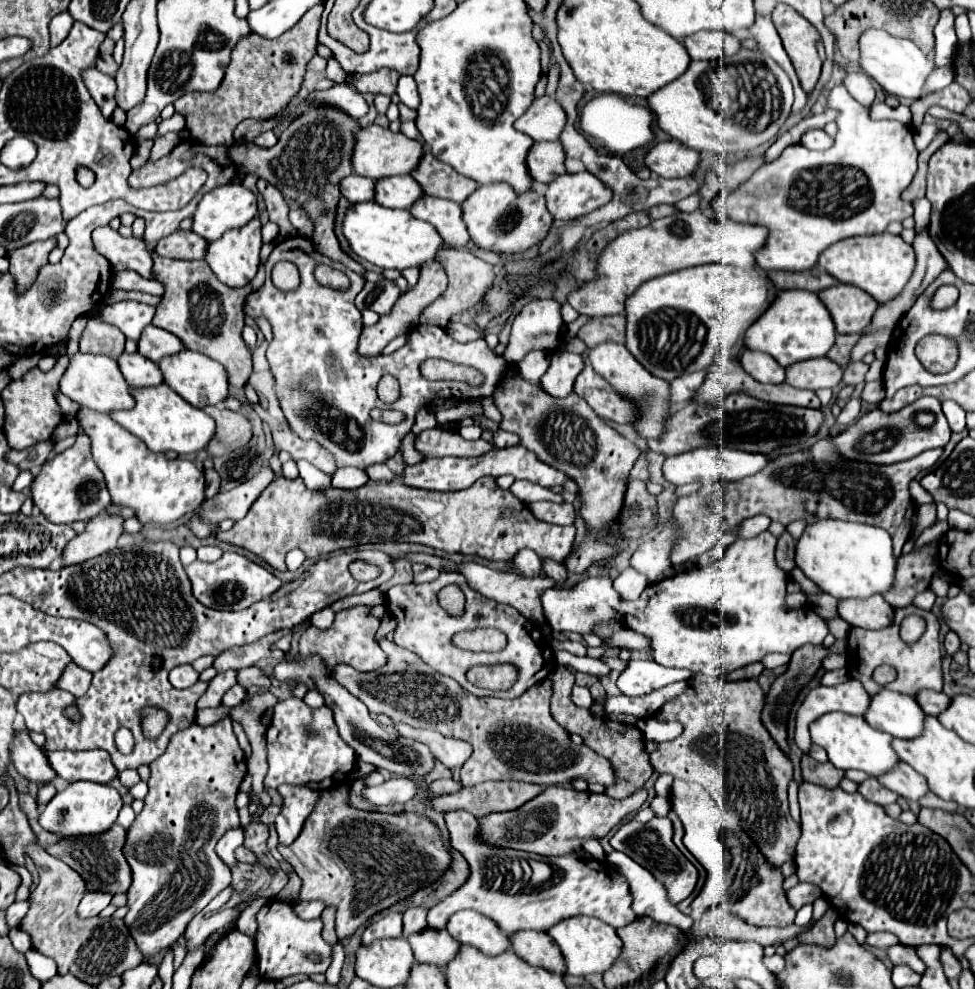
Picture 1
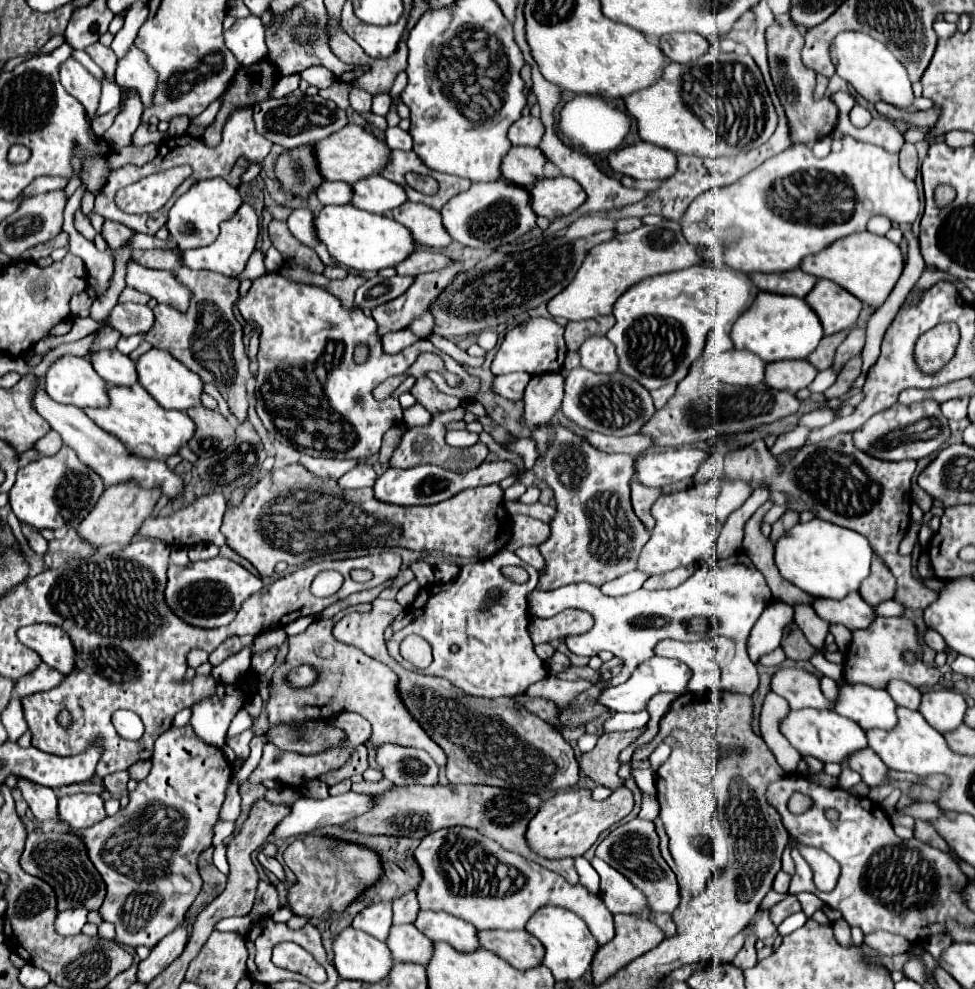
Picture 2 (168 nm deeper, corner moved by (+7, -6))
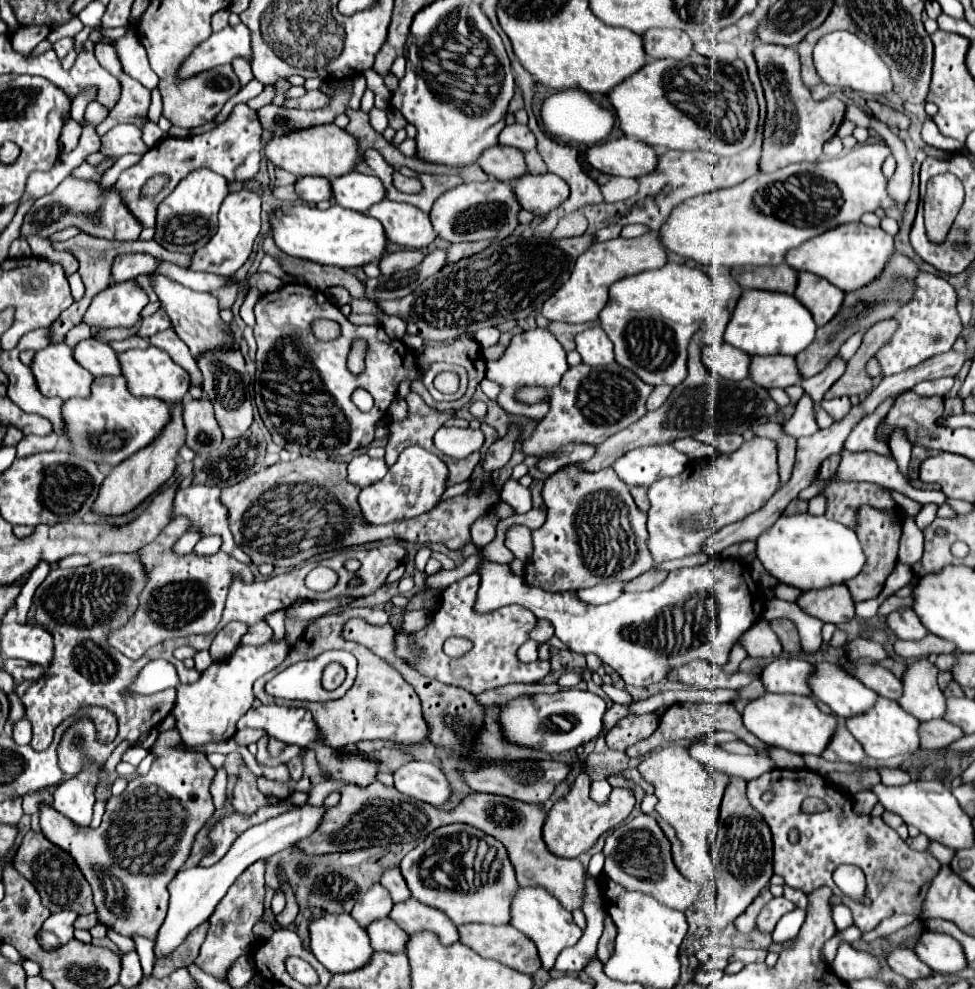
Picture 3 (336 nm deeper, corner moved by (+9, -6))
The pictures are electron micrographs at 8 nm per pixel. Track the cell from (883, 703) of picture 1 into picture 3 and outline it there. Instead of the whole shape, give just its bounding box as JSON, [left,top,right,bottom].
[812,661,876,719]

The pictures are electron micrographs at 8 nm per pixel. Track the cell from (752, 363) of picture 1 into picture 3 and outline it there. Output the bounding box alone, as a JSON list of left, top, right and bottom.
[702,343,750,381]

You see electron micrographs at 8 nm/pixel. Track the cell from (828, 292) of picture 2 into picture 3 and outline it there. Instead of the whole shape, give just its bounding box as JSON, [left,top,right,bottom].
[794,271,844,327]

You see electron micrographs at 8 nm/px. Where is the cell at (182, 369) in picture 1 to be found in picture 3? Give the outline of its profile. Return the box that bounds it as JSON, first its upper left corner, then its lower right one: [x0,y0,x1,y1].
[118,345,190,403]

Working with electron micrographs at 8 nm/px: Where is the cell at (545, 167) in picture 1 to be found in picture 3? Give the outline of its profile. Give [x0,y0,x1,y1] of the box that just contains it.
[476,145,526,181]

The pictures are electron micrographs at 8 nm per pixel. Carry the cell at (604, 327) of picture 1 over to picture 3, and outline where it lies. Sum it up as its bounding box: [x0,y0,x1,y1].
[548,321,596,351]

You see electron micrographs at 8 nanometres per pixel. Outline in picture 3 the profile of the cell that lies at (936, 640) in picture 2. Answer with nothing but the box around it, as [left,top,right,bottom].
[886,607,928,639]

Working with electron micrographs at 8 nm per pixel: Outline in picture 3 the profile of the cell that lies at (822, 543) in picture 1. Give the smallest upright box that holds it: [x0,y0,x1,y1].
[756,513,866,591]

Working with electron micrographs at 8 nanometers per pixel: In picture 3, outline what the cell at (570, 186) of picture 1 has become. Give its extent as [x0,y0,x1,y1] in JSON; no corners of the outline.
[512,173,570,217]

